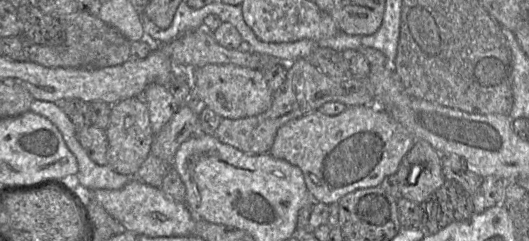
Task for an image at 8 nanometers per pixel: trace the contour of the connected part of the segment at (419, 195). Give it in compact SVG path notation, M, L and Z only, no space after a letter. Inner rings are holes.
M415 140L395 175L398 182L405 179L407 193L403 198L418 204L426 200L446 180L442 173L442 156L424 140ZM414 165L420 165L421 171L416 182L410 184L408 176Z

